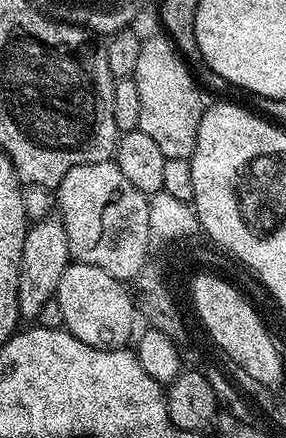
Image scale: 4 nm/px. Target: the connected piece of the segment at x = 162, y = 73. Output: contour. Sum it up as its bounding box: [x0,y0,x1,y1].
[131,36,206,159]

